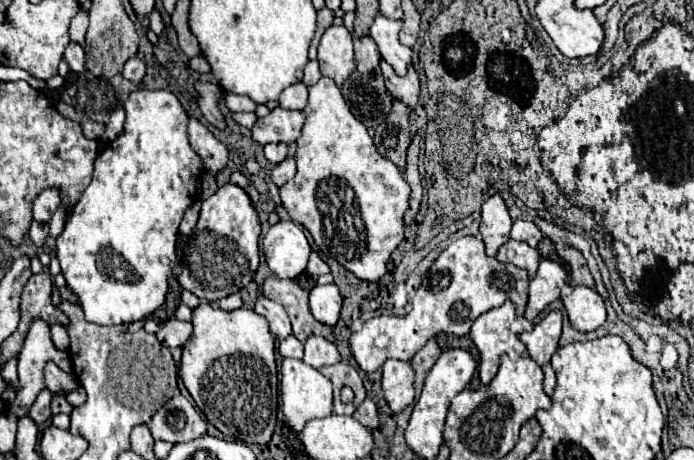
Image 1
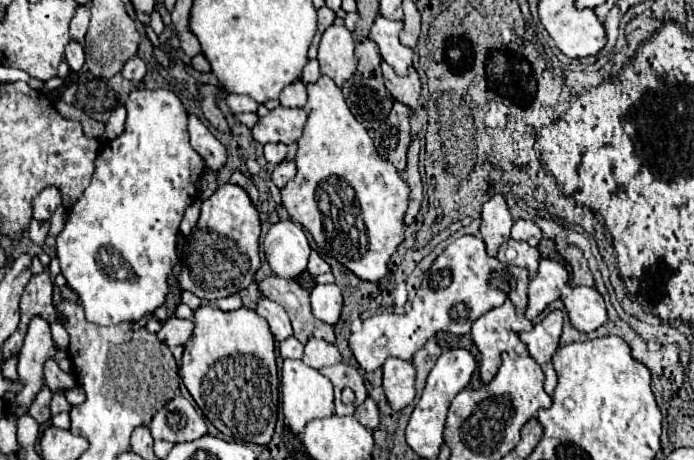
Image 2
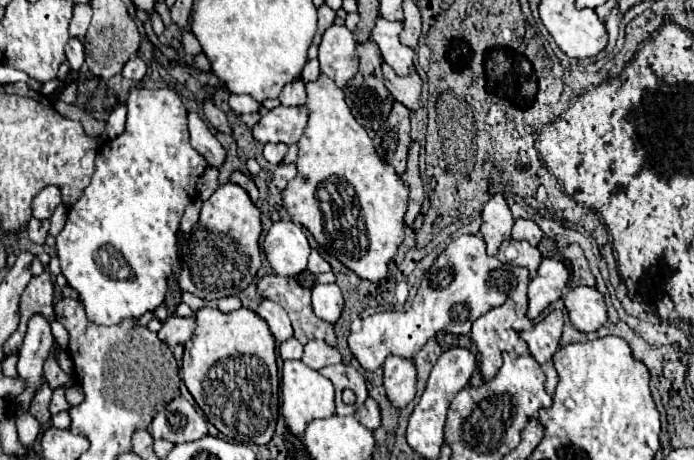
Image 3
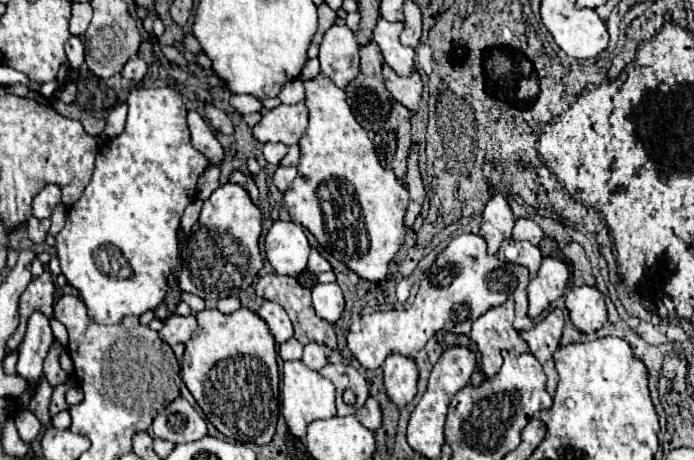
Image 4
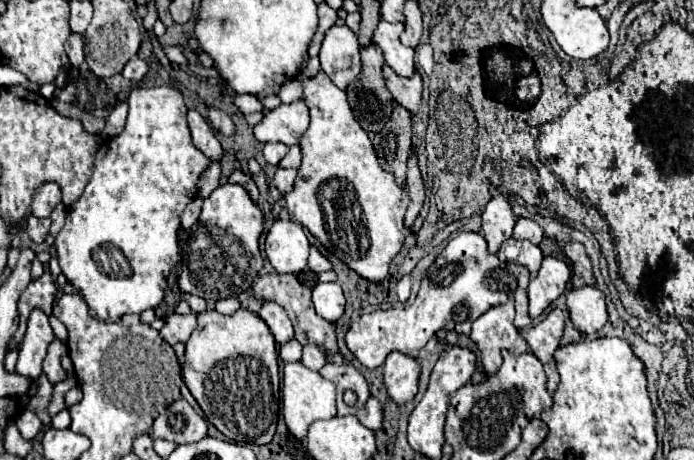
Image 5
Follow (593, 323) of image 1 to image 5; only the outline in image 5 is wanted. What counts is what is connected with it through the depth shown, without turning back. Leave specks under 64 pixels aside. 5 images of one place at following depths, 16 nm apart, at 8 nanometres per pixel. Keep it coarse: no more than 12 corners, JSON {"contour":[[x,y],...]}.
{"contour":[[596,286],[568,290],[566,306],[582,334],[608,322],[604,294]]}

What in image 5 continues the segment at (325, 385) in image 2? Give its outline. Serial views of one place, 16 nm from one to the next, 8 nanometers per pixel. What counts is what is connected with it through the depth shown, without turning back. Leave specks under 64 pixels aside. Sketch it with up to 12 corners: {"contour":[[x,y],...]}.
{"contour":[[302,362],[284,364],[282,414],[304,440],[336,416],[336,386]]}

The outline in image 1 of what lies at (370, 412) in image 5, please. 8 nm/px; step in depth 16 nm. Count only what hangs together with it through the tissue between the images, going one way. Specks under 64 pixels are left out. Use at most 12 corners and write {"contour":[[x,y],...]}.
{"contour":[[366,398],[354,418],[366,426],[378,426],[376,404]]}

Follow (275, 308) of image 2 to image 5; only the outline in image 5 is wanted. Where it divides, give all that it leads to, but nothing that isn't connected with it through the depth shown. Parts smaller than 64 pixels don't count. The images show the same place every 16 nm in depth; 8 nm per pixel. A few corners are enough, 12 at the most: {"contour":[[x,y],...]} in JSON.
{"contour":[[264,302],[258,316],[278,344],[294,338],[288,314],[274,302]]}

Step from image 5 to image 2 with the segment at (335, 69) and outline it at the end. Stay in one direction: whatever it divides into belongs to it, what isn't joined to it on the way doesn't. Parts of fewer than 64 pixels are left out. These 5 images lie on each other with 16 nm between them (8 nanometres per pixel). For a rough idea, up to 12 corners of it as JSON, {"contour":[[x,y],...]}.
{"contour":[[330,26],[318,46],[320,72],[342,86],[356,72],[354,38]]}

